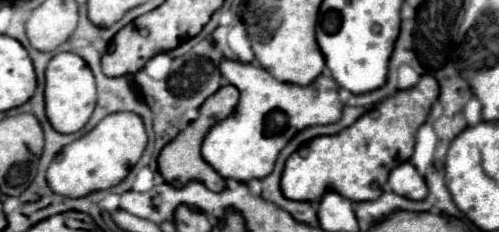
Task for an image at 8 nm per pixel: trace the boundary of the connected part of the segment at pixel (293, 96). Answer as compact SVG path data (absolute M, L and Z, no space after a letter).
M233 60L221 62L221 74L229 84L241 92L235 114L217 122L203 140L201 156L213 166L223 178L237 182L261 180L271 174L275 160L283 146L303 128L335 124L341 118L343 104L339 102L333 78L319 76L315 82L301 88L295 84L277 82L265 68L255 64L241 64Z

